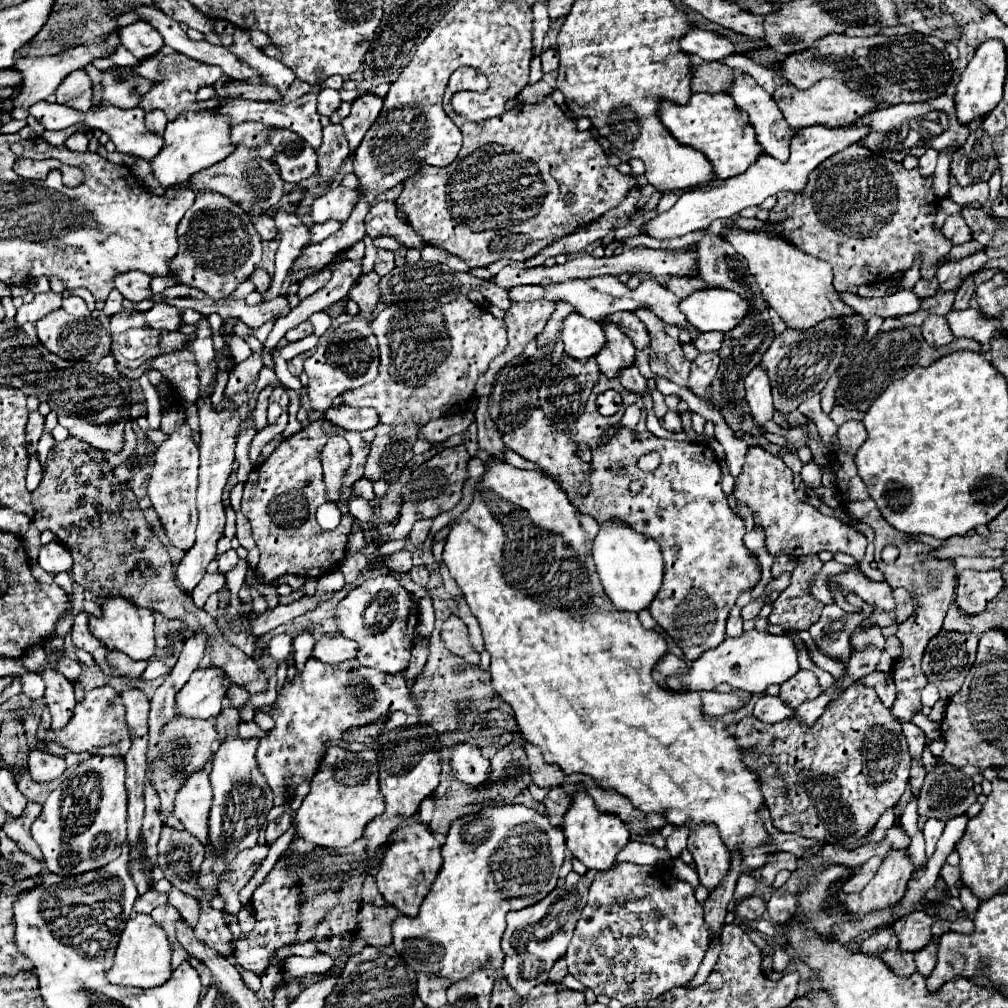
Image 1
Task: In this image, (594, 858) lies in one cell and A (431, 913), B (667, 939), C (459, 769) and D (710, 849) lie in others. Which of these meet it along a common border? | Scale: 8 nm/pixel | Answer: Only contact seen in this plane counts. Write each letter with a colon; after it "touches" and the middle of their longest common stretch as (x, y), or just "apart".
A: touches (564, 838)
B: touches (606, 870)
C: apart
D: apart

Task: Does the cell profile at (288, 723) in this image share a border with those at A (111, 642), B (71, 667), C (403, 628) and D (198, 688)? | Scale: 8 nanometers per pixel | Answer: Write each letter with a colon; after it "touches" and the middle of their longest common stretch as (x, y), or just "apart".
A: apart
B: apart
C: touches (376, 668)
D: apart

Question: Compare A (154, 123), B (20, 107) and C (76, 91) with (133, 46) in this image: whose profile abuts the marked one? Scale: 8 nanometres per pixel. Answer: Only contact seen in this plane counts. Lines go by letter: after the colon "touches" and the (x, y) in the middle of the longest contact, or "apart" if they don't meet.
A: apart
B: touches (119, 37)
C: apart

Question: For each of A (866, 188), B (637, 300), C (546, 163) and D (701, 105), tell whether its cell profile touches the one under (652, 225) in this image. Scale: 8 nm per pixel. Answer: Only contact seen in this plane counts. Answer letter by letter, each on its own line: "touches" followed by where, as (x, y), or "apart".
A: touches (816, 167)
B: apart
C: apart
D: touches (742, 171)

